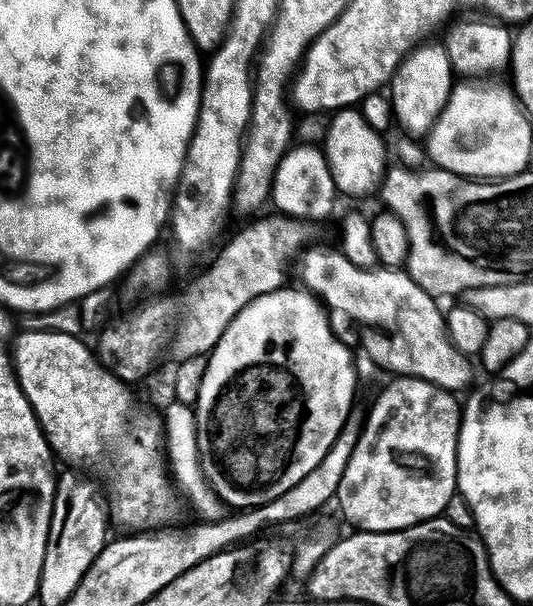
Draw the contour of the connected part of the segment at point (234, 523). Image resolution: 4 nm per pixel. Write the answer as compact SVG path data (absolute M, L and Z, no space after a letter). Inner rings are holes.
M353 412L347 420L341 435L338 436L337 442L332 446L331 452L319 464L317 470L308 473L301 484L297 485L291 492L285 493L279 500L271 503L263 510L255 510L249 514L230 517L231 521L231 542L234 546L252 541L267 524L285 524L311 514L316 515L319 509L325 507L338 497L341 484L341 478L344 477L345 470L348 468L349 458L352 457L353 450L360 440L360 434L363 432L365 423L364 415L359 412ZM317 511L317 512L316 512Z

